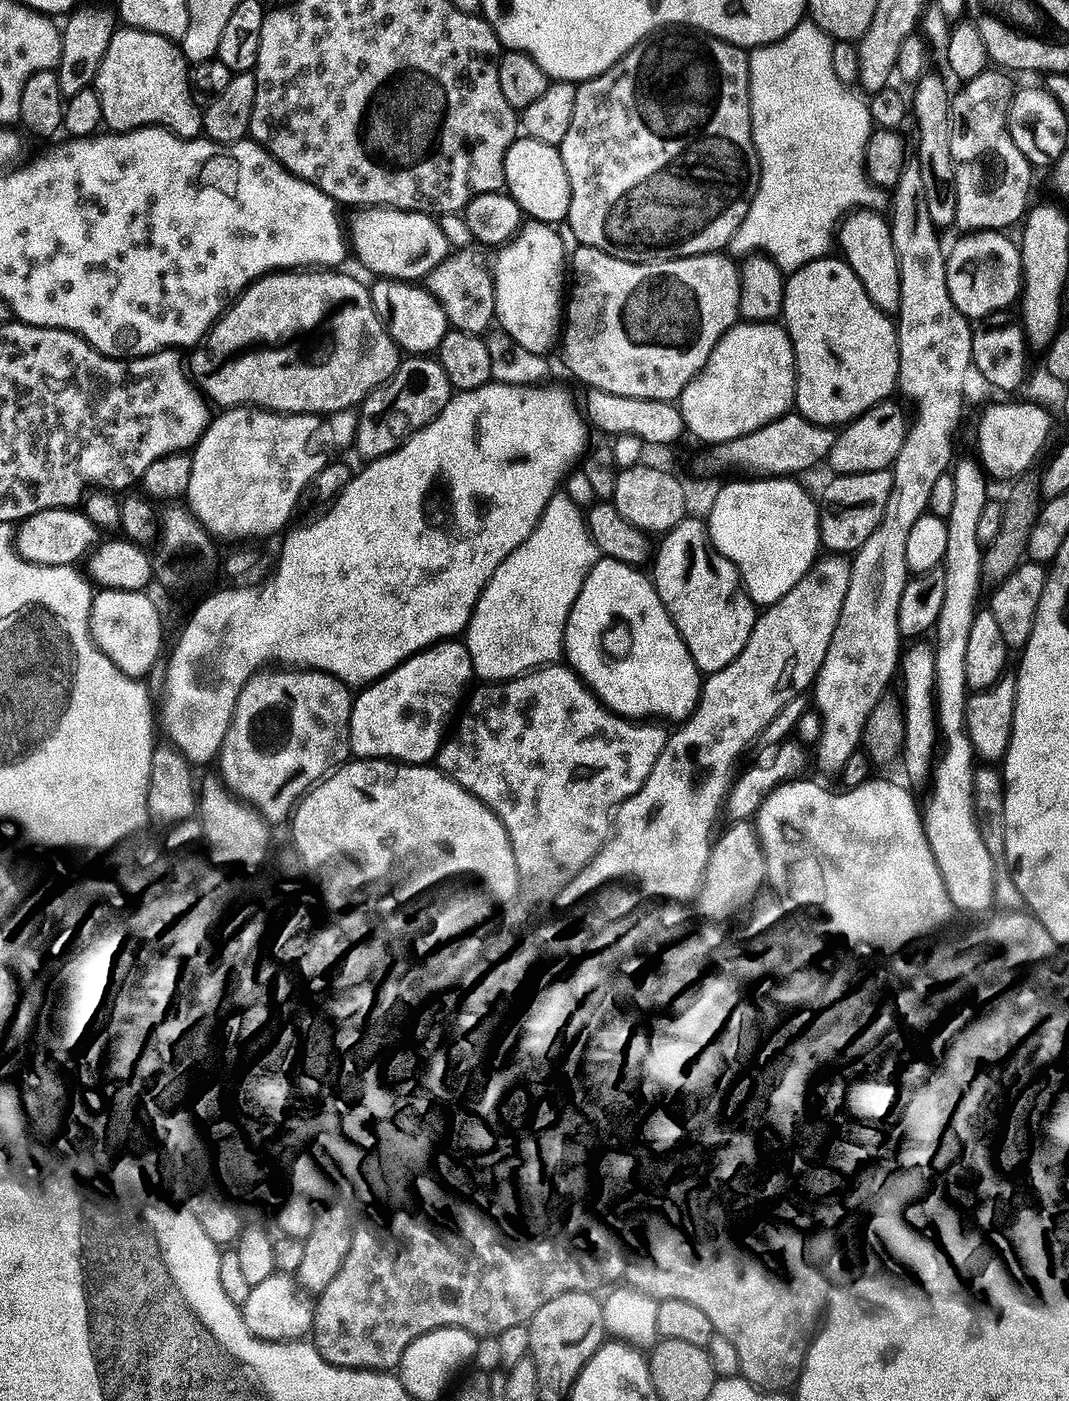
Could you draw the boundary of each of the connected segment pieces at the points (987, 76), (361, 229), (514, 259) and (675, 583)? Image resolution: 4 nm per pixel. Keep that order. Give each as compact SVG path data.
M989 70L983 72L972 81L965 83L960 89L961 92L951 97L952 101L952 137L950 138L950 151L954 154L954 166L956 167L956 189L958 190L958 210L956 211L957 229L961 228L961 233L971 234L974 232L1004 232L1012 230L1012 228L1021 223L1025 219L1026 213L1029 211L1030 203L1028 199L1032 196L1032 172L1034 173L1034 165L1028 161L1026 154L1022 154L1022 150L1018 150L1018 146L1014 142L1014 138L1008 129L1008 112L1012 108L1012 97L1014 95L1014 87L1012 88L1013 77L1004 70Z
M365 208L357 211L350 224L350 248L370 271L373 277L405 282L424 282L438 266L442 266L450 255L448 236L439 219L427 212L399 212L396 208Z
M525 223L515 240L499 249L500 256L494 260L496 277L496 318L503 333L517 348L528 351L537 358L544 358L547 352L557 351L562 340L562 325L566 320L566 252L564 240L551 224Z
M703 519L683 520L659 542L654 552L654 583L660 600L701 673L726 670L726 666L746 650L758 615L758 608L748 597L739 570L713 551Z

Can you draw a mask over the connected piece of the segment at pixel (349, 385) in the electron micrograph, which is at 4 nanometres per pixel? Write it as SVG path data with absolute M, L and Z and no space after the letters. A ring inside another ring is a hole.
M300 270L295 274L274 272L271 276L264 276L261 280L251 284L241 296L235 297L232 307L221 316L219 322L213 326L203 344L191 353L192 368L190 376L197 388L217 409L229 408L263 408L265 412L280 412L283 416L319 416L329 418L336 412L351 412L359 409L365 398L374 394L390 378L394 378L402 363L400 347L390 338L382 318L374 310L371 287L352 276L347 276L344 270Z

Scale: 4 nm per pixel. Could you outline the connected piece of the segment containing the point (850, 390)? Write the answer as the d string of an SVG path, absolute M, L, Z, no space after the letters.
M832 259L815 260L795 269L787 277L782 324L788 329L788 337L792 339L792 349L796 355L795 411L818 426L839 429L851 424L871 408L878 407L883 400L893 399L900 383L899 371L884 372L888 368L886 361L864 360L864 355L868 348L884 352L891 344L893 347L898 324L889 313L883 312L875 304L870 294L866 294L866 286L862 286L858 274L854 274L847 260Z

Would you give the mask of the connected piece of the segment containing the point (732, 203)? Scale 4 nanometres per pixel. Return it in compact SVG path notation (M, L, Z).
M669 27L648 36L630 54L626 54L606 74L583 81L576 89L574 122L570 134L560 143L562 162L570 174L570 214L566 228L572 231L577 245L602 250L619 260L635 264L656 264L660 260L681 260L705 256L711 252L723 253L731 245L734 234L742 226L760 182L760 155L753 142L752 83L750 82L750 56L745 49L728 44L717 36L705 36L686 27Z

